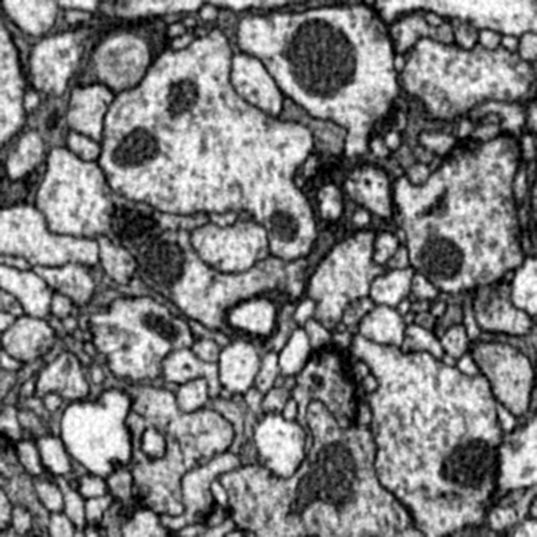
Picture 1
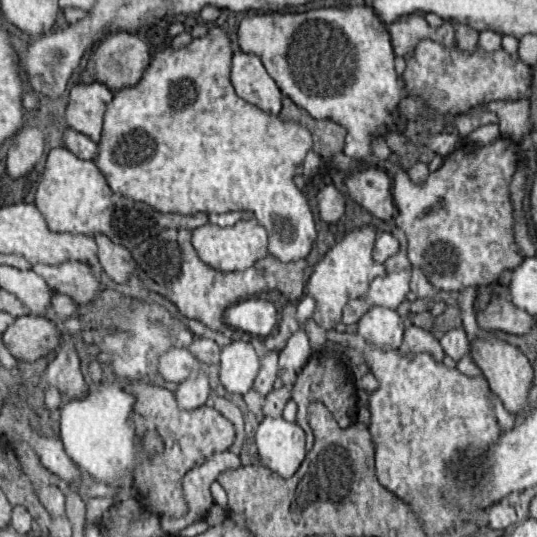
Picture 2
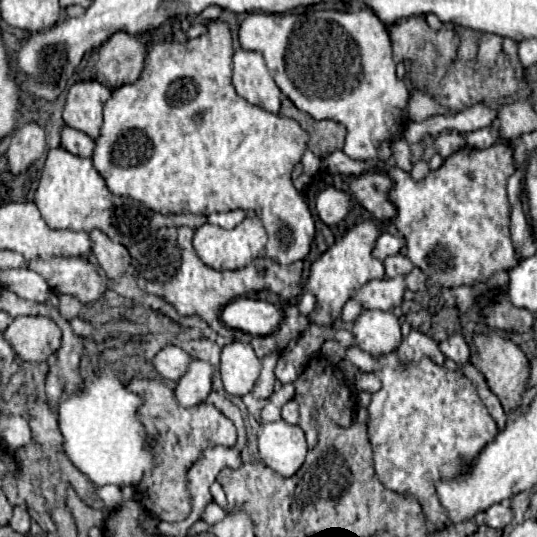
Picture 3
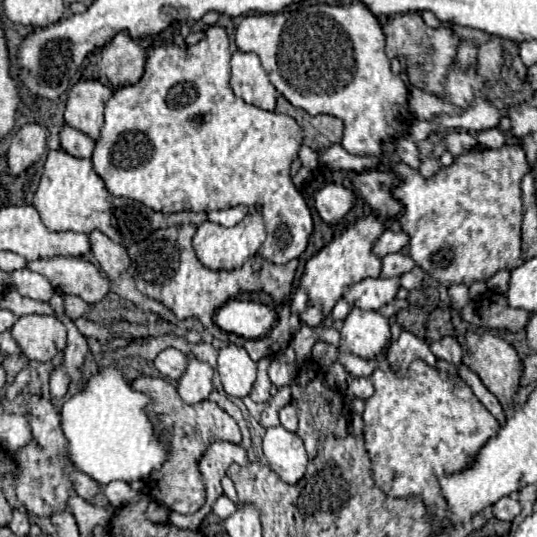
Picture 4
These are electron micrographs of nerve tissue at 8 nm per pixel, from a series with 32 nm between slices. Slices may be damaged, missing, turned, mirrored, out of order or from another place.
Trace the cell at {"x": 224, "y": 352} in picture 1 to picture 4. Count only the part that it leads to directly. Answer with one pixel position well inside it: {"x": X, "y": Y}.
{"x": 238, "y": 372}

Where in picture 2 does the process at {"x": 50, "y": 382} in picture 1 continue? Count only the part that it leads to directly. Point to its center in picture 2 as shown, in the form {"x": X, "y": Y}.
{"x": 63, "y": 374}

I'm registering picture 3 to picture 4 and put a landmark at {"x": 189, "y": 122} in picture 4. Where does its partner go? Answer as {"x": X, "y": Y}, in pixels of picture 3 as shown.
{"x": 188, "y": 120}

